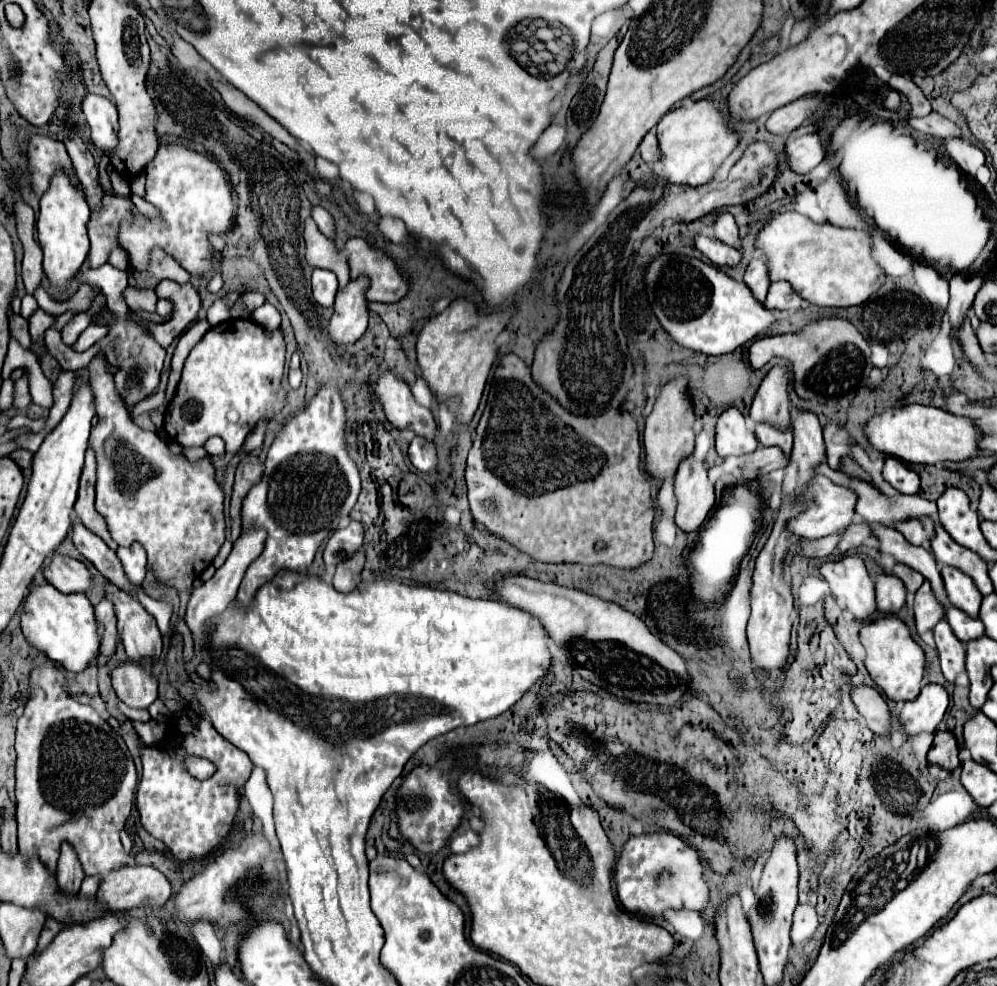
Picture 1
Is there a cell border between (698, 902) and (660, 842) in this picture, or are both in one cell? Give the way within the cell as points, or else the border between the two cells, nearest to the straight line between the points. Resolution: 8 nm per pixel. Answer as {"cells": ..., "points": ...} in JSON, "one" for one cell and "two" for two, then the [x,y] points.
{"cells":"one","points":[[690,895]]}

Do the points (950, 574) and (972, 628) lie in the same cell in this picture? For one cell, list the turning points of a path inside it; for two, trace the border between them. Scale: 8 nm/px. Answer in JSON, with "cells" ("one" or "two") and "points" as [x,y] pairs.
{"cells":"two","points":[[950,605],[954,605],[957,609],[961,609],[961,611],[967,613],[969,617],[978,618]]}

